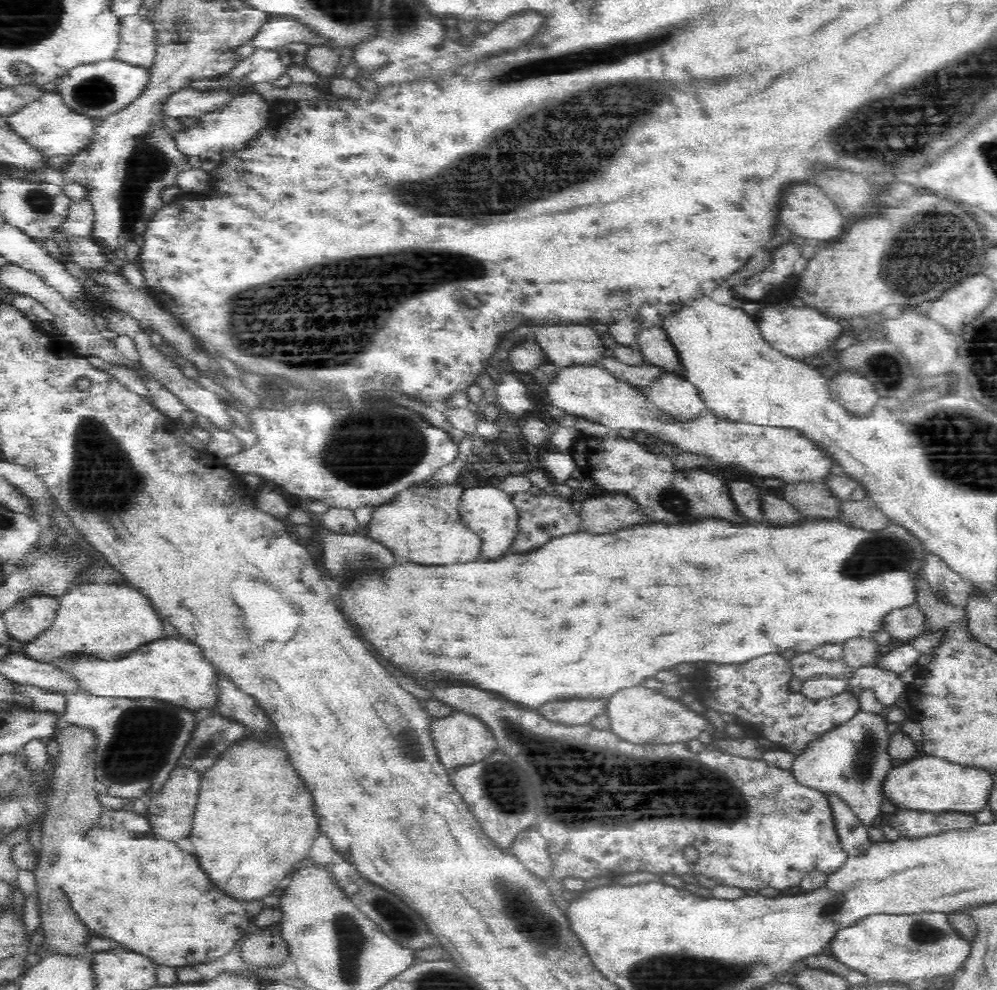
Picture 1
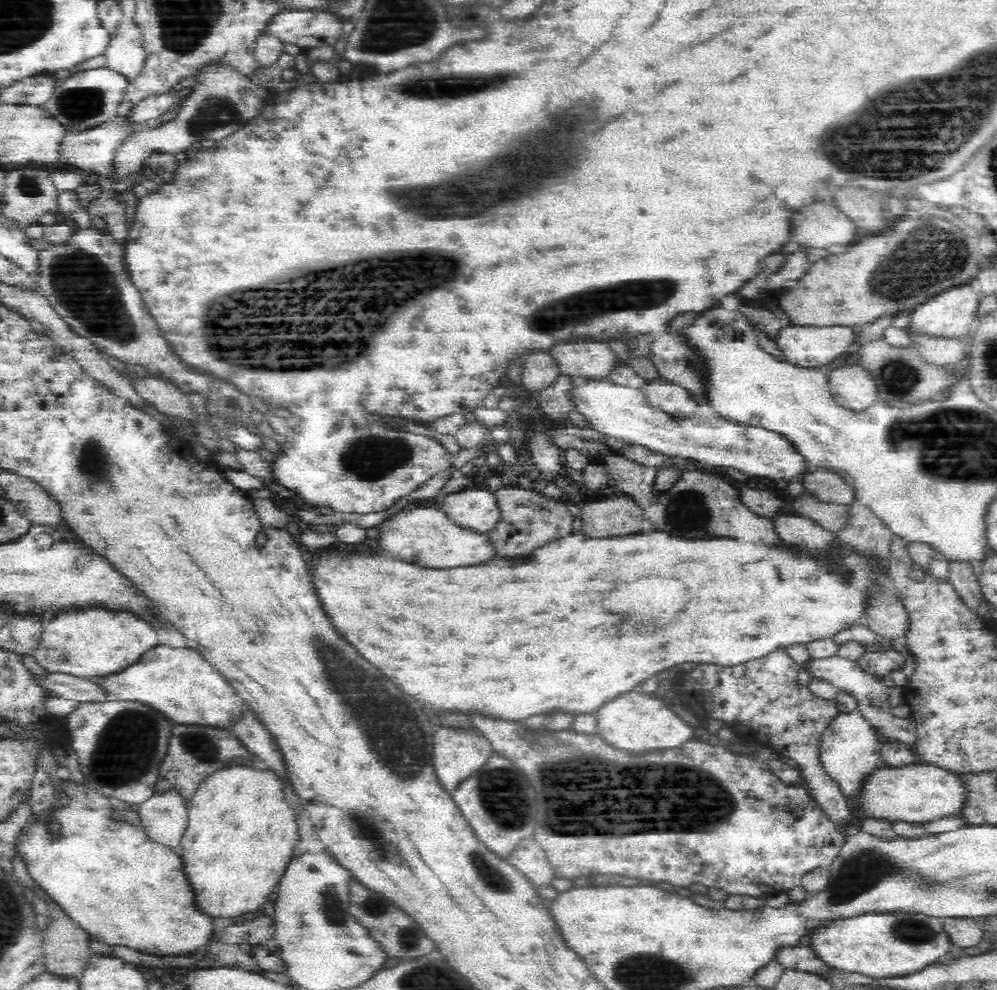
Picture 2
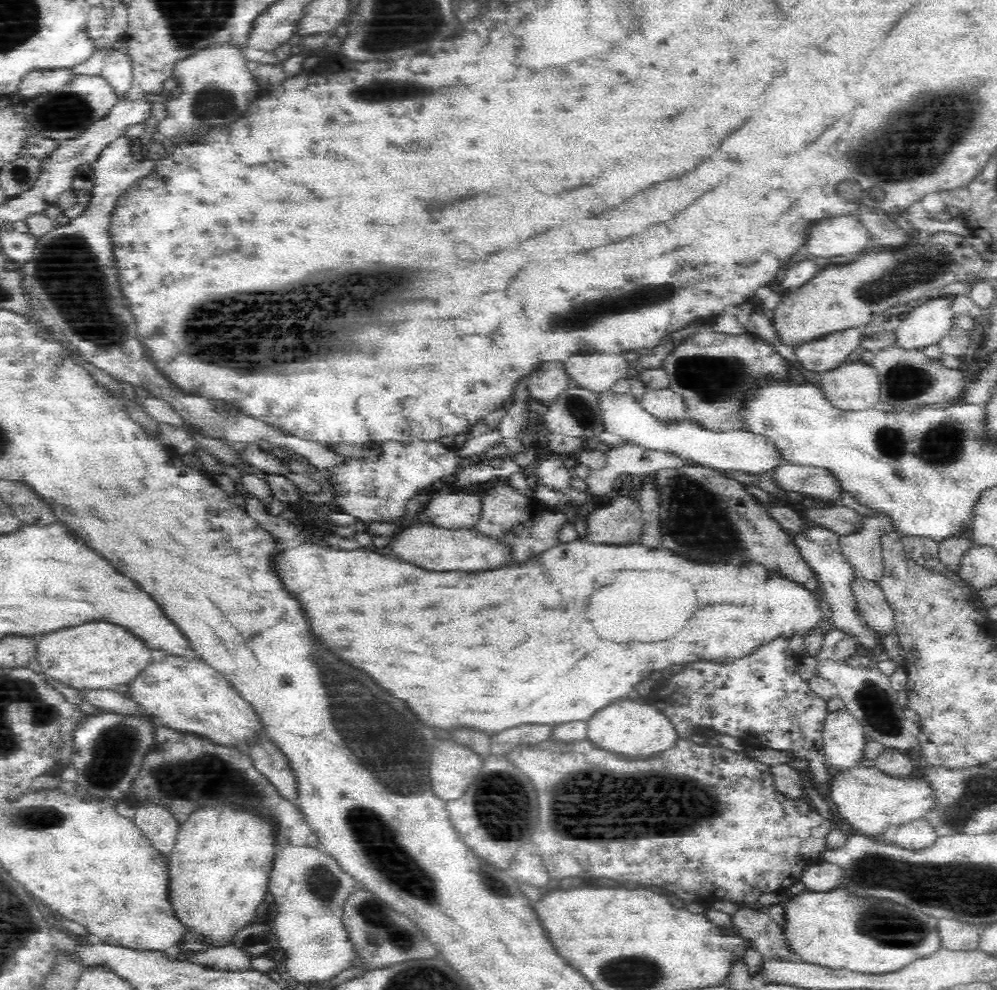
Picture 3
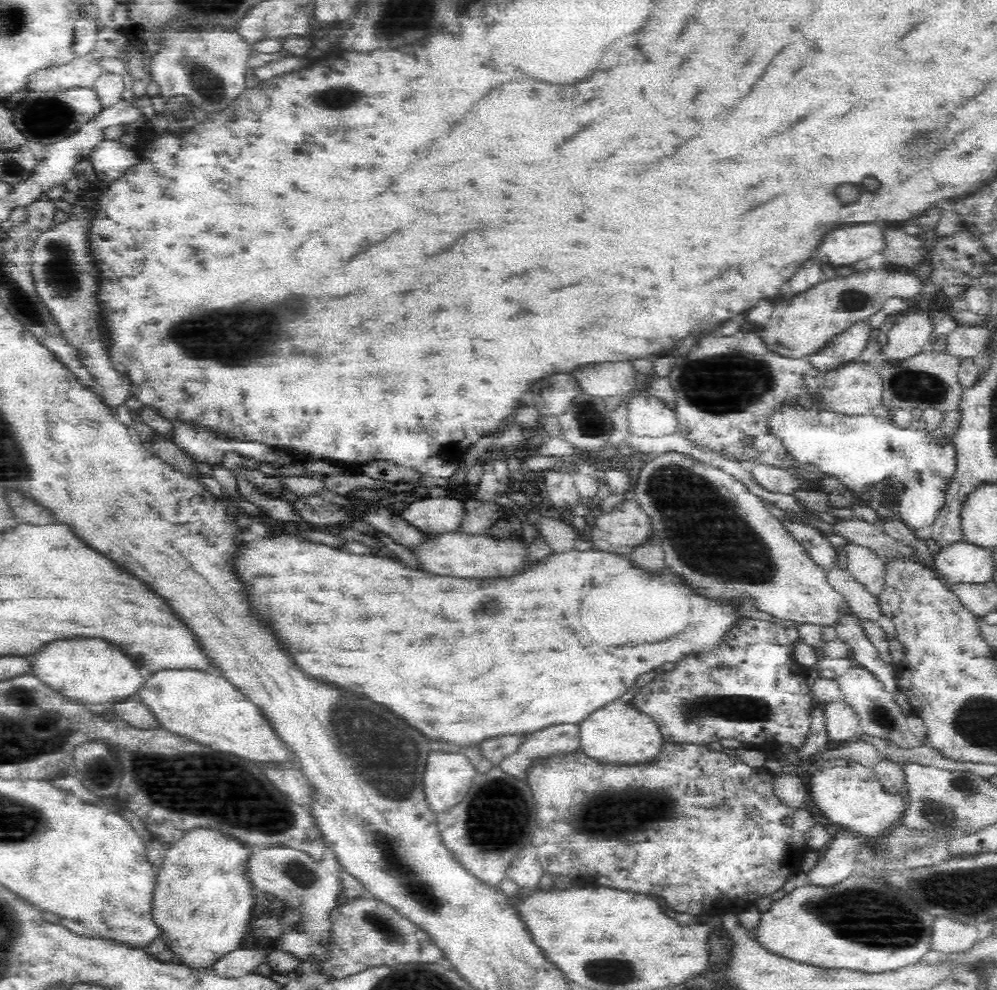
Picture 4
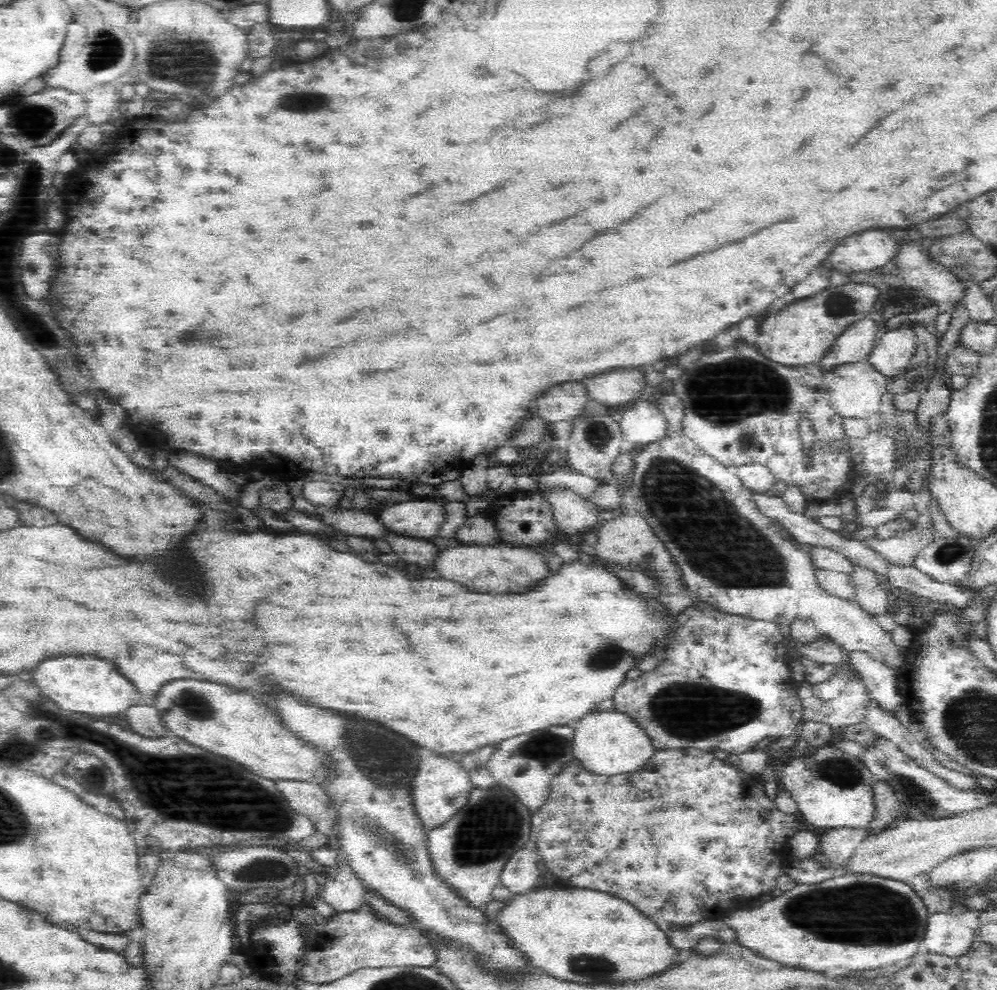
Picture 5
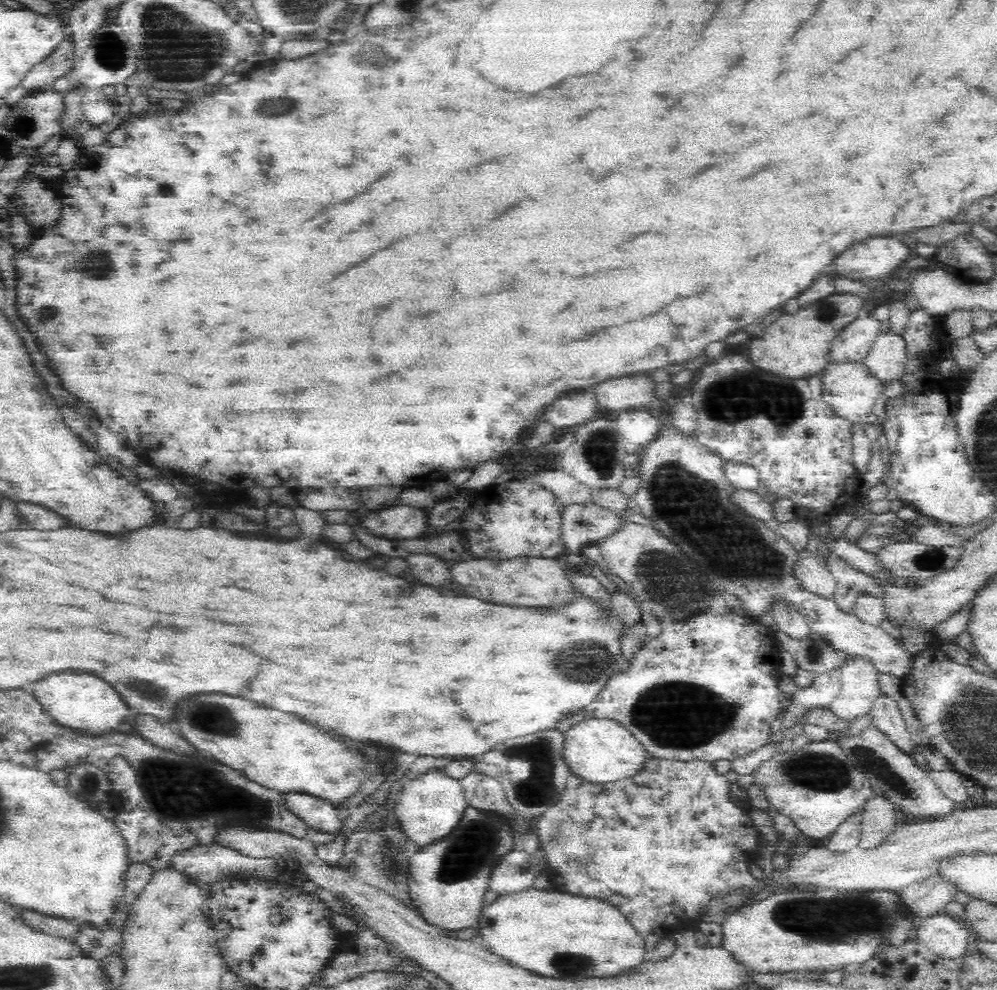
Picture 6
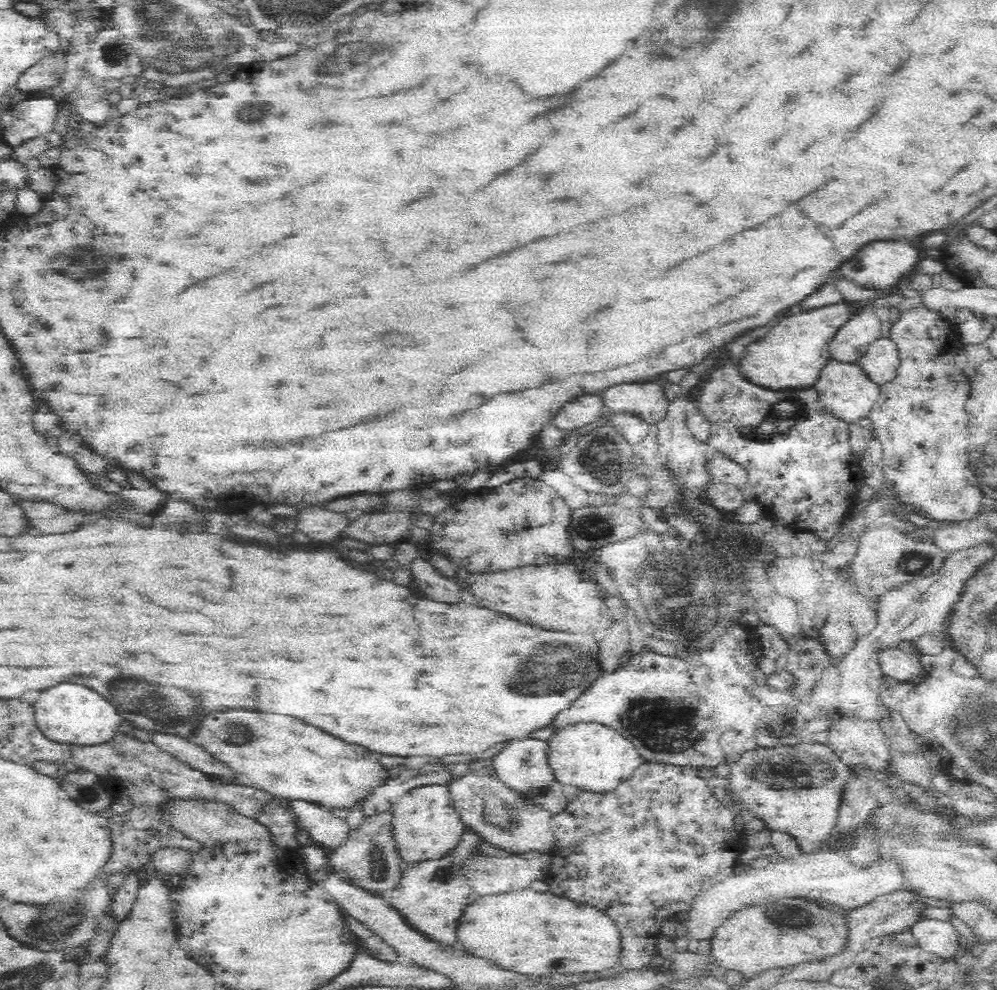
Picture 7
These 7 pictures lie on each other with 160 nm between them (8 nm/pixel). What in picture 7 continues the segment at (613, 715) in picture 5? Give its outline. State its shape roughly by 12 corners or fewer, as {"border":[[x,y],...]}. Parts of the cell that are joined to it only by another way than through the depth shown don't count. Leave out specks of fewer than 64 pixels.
{"border":[[572,720],[544,735],[547,770],[610,794],[647,763],[621,731]]}

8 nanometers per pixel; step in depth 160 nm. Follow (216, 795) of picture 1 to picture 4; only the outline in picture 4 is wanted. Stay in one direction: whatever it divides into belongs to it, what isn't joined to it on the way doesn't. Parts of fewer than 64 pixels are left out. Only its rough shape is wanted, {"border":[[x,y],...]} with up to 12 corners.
{"border":[[210,830],[168,847],[150,918],[201,974],[245,945],[248,849]]}

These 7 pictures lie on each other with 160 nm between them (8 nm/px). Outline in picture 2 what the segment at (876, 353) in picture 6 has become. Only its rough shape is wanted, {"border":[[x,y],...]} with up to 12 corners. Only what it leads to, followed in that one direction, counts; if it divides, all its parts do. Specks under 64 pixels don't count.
{"border":[[968,283],[910,312],[912,338],[965,338],[981,296]]}

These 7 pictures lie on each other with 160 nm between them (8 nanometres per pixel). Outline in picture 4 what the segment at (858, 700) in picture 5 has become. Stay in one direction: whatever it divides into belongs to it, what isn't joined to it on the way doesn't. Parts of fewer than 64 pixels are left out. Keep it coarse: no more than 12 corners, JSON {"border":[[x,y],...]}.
{"border":[[841,699],[818,707],[829,740],[844,742],[860,731],[859,717]]}

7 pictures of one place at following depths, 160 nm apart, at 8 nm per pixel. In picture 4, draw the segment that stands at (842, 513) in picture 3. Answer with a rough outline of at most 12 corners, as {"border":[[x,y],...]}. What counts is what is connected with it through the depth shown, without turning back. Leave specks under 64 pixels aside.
{"border":[[838,520],[836,534],[874,551],[887,566],[898,559],[927,563],[915,544],[904,544],[881,526]]}

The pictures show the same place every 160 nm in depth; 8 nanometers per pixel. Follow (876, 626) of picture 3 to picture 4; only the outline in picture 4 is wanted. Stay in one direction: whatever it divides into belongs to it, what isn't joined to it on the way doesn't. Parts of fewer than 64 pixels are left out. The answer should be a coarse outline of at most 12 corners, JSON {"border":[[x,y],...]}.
{"border":[[843,565],[826,569],[828,584],[854,613],[877,622],[877,600]]}

